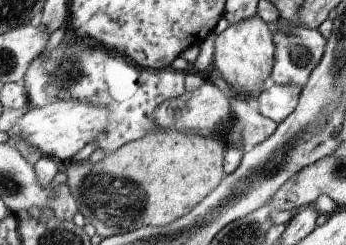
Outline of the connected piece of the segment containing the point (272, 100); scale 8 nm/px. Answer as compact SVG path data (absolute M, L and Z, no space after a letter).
M268 84L252 106L267 119L281 123L297 107L302 88L297 85Z

